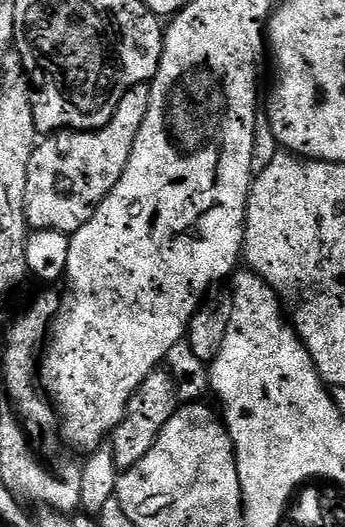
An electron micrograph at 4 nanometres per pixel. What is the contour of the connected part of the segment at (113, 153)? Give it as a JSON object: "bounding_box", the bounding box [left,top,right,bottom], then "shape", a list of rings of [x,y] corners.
{"bounding_box":[25,84,149,235],"shape":[[[148,84],[136,85],[119,99],[119,107],[111,115],[111,119],[101,129],[88,131],[62,131],[46,136],[38,144],[31,155],[31,163],[27,167],[27,187],[25,188],[25,223],[30,230],[46,229],[71,235],[83,227],[91,219],[91,215],[99,207],[99,203],[115,187],[123,167],[135,143],[135,135],[143,125],[143,115],[147,115],[149,102]]]}

